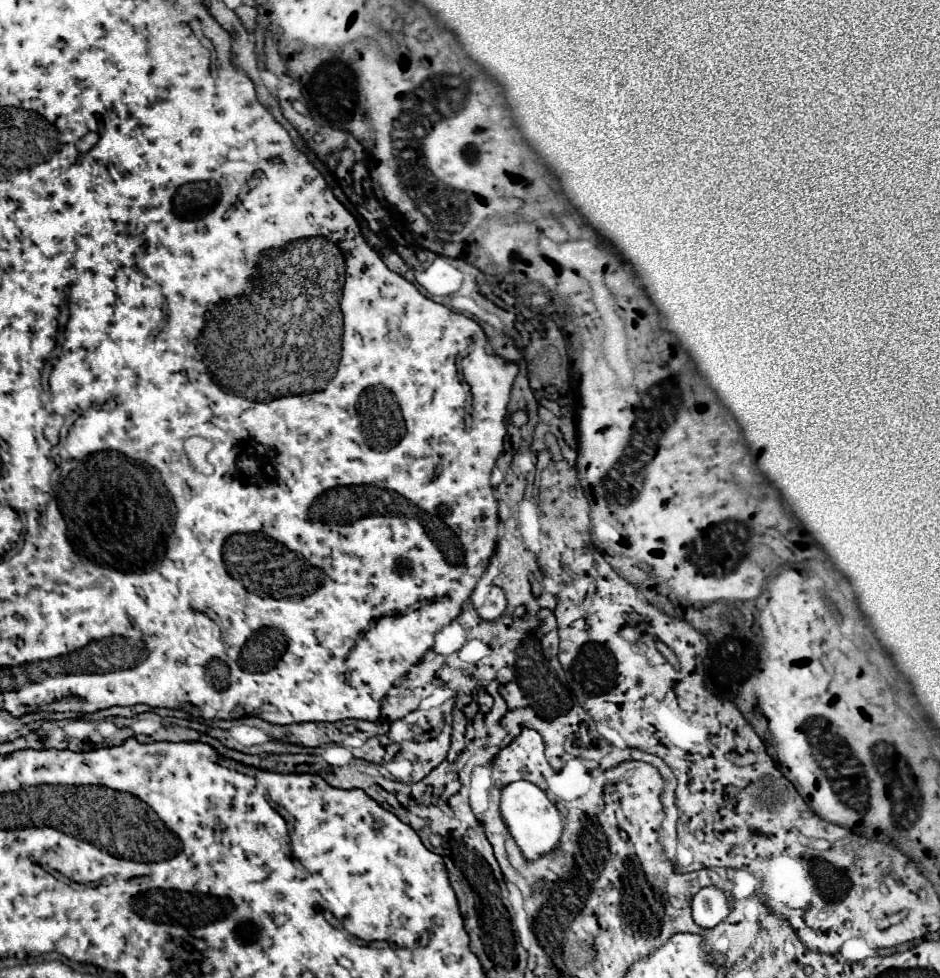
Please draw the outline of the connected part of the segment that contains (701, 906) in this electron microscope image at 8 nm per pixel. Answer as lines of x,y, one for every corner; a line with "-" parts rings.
703,888
695,898
693,898
693,920
701,928
715,928
731,910
729,910
729,900
725,894
717,888

